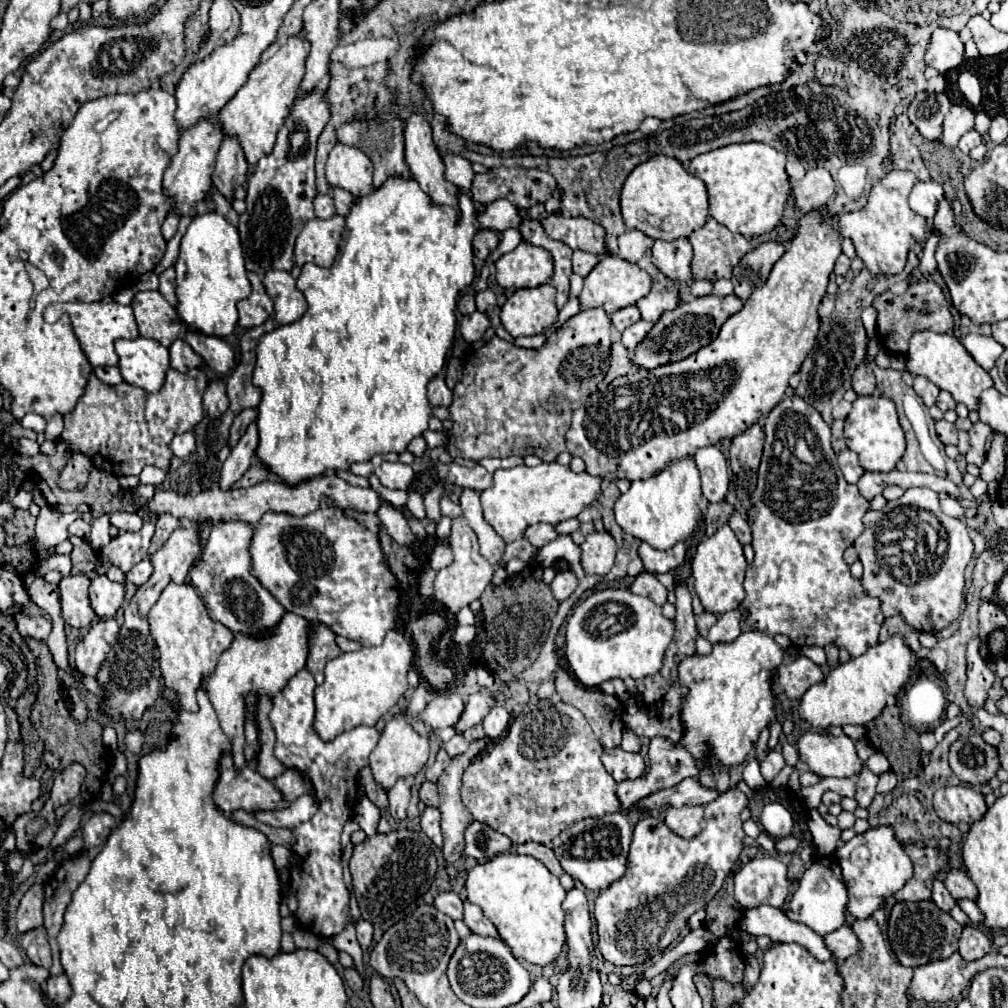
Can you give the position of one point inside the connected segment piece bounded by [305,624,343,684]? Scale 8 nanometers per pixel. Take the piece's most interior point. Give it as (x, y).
(323, 648)

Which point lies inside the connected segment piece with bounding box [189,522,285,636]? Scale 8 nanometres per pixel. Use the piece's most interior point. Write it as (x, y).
(223, 578)

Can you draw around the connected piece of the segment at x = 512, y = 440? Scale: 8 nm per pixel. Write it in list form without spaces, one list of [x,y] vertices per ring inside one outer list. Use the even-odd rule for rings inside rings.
[[[603,308],[581,310],[569,318],[541,348],[529,350],[519,348],[511,342],[493,336],[481,348],[473,352],[471,362],[463,370],[463,378],[457,382],[453,394],[455,400],[449,406],[453,430],[447,442],[447,452],[457,458],[457,450],[467,460],[481,458],[507,458],[507,456],[525,456],[533,454],[543,462],[555,462],[555,458],[565,452],[565,432],[571,426],[571,414],[585,404],[591,392],[597,390],[597,384],[605,378],[609,370],[609,352],[611,352],[611,318]]]

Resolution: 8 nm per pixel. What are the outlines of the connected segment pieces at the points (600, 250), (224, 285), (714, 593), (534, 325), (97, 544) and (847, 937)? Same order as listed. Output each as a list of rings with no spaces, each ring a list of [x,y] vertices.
[[[551,214],[543,220],[543,226],[551,238],[565,242],[573,250],[587,250],[597,256],[607,254],[605,228],[601,224],[595,224],[593,220],[581,216],[565,218],[559,214]]]
[[[215,212],[193,218],[181,240],[175,272],[179,298],[179,306],[175,310],[179,320],[183,324],[195,324],[199,332],[207,332],[211,336],[229,336],[237,326],[235,304],[251,294],[237,228]]]
[[[727,524],[721,526],[713,536],[705,538],[697,546],[697,554],[693,556],[693,588],[703,608],[711,614],[725,614],[729,610],[735,610],[745,598],[745,570],[747,560],[743,556],[743,548]]]
[[[541,284],[537,288],[515,290],[501,308],[501,324],[505,330],[517,336],[541,334],[557,320],[555,288],[551,284]]]
[[[103,514],[103,516],[95,518],[93,524],[91,524],[89,542],[91,542],[91,546],[93,546],[95,550],[101,550],[101,548],[107,546],[109,540],[111,540],[111,536],[109,536],[109,526],[111,526],[109,516],[111,516],[111,514]]]
[[[841,926],[839,930],[825,934],[823,942],[837,962],[843,962],[847,956],[859,952],[859,940],[855,940],[855,934],[849,926]]]

